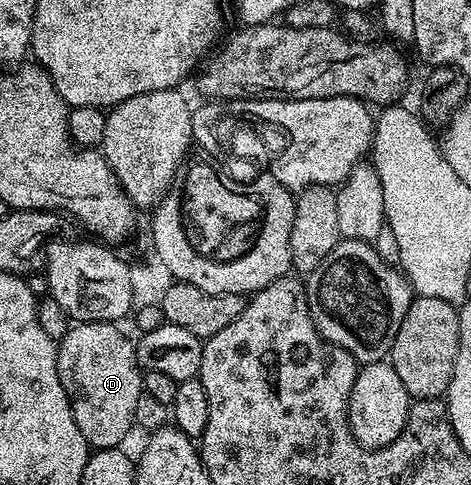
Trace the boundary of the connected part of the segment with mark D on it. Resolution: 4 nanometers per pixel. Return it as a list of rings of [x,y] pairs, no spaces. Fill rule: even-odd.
[[[88,320],[72,323],[62,340],[58,341],[57,347],[59,349],[57,370],[67,391],[67,397],[71,399],[71,409],[73,418],[77,422],[77,430],[85,434],[88,445],[92,449],[119,448],[122,440],[130,434],[131,428],[133,429],[137,398],[144,392],[143,372],[135,357],[135,344],[127,341],[123,337],[122,330],[114,323]]]

